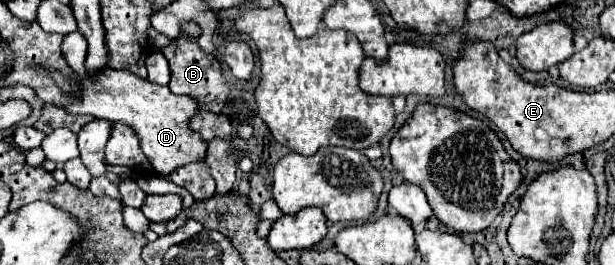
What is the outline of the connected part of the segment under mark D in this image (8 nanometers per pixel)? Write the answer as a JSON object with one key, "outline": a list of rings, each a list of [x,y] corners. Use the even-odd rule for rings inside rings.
{"outline":[[[106,69],[100,75],[88,75],[82,85],[84,87],[82,97],[76,99],[74,97],[74,91],[78,89],[76,77],[72,77],[72,81],[68,81],[62,73],[52,73],[52,75],[62,89],[64,89],[64,85],[68,85],[68,91],[70,91],[70,101],[66,105],[68,113],[92,115],[98,119],[106,119],[110,123],[130,125],[138,133],[140,147],[142,147],[144,155],[150,159],[150,165],[156,173],[168,175],[186,163],[204,159],[206,143],[196,131],[192,131],[188,127],[190,119],[200,109],[198,101],[194,97],[174,95],[168,87],[150,83],[128,71]]]}

